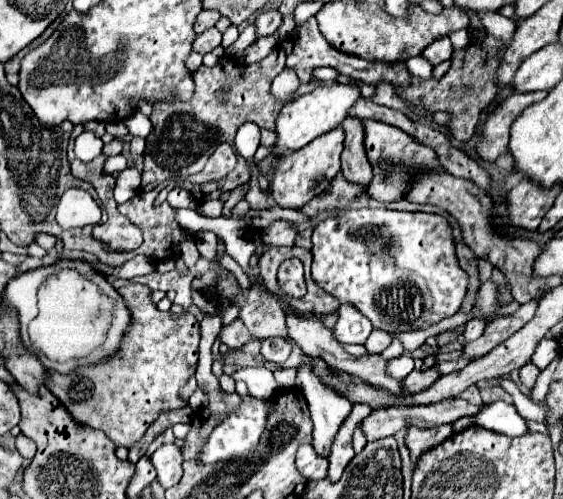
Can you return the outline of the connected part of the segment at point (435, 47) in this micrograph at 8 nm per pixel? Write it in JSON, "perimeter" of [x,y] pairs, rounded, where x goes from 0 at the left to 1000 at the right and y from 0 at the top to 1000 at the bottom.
{"perimeter":[[[783,74],[776,82],[769,82],[755,102],[751,102],[751,114],[762,118],[769,130],[780,130],[783,122],[798,118],[805,106],[805,90],[801,90],[801,78],[798,74]]]}

